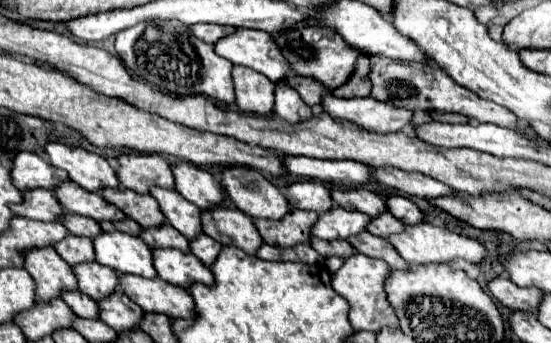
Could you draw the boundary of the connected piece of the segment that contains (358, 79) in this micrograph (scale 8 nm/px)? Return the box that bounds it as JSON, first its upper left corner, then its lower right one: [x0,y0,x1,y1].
[333,56,371,98]

